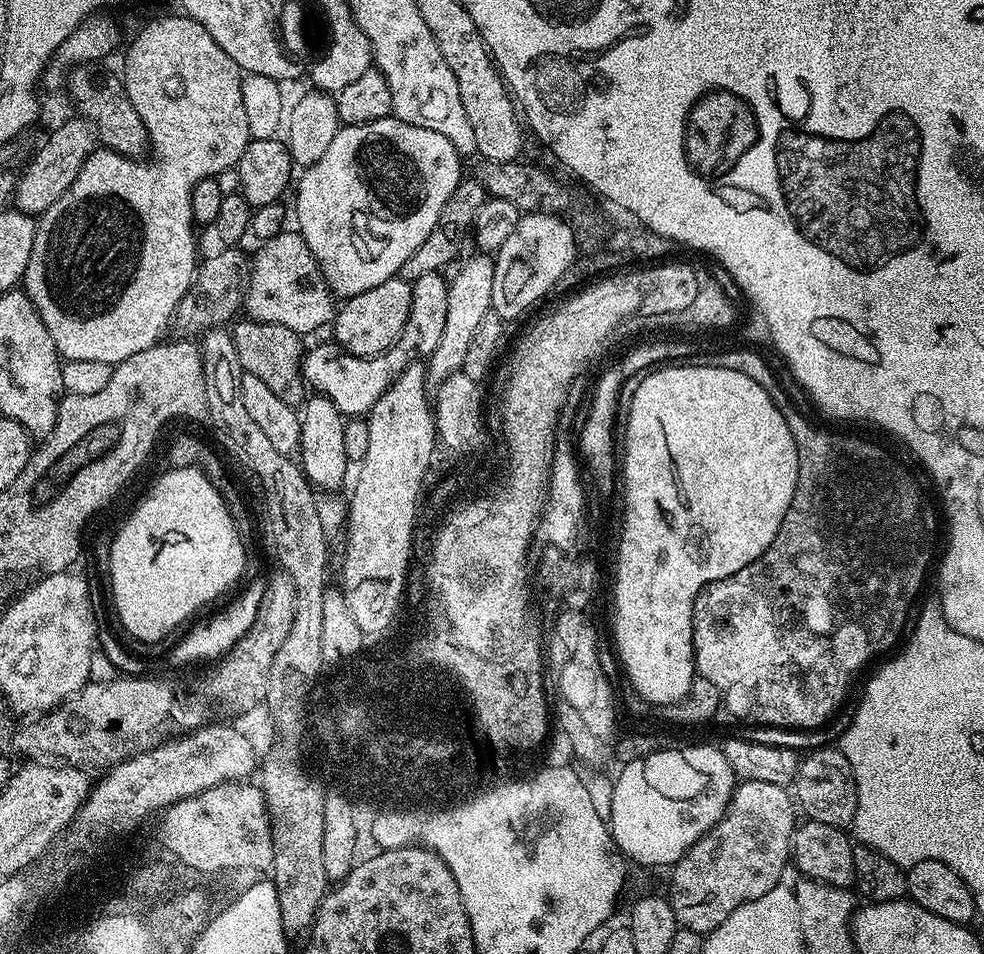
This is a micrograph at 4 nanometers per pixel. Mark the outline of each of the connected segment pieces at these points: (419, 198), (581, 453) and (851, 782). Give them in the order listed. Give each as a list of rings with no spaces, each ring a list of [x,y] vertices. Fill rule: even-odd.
[[[393,115],[337,130],[326,154],[305,167],[295,185],[295,227],[306,246],[310,246],[324,280],[337,297],[374,290],[374,286],[399,273],[406,258],[430,238],[430,230],[434,230],[450,194],[460,185],[460,164],[462,157],[454,150],[450,138],[434,130],[422,130],[422,126],[410,126]]]
[[[651,346],[633,347],[625,351],[625,356],[617,362],[613,368],[605,367],[600,381],[596,380],[590,392],[588,401],[588,412],[585,414],[584,423],[578,428],[578,456],[582,464],[590,464],[592,472],[596,473],[595,481],[603,492],[609,489],[611,479],[611,429],[616,425],[616,412],[619,410],[619,394],[623,390],[625,382],[636,373],[643,373],[661,362],[668,362],[673,359],[668,348]]]
[[[839,747],[816,748],[800,761],[794,781],[794,799],[799,811],[814,822],[826,822],[826,826],[847,829],[856,817],[858,794],[856,779],[850,762]]]

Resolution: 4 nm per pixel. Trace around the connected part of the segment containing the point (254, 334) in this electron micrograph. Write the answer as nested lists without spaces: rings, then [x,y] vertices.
[[[237,319],[231,325],[230,331],[234,350],[238,350],[238,362],[244,367],[244,371],[254,374],[254,378],[259,378],[272,393],[282,398],[282,402],[293,406],[303,405],[306,399],[306,385],[302,361],[306,344],[300,341],[303,340],[301,333],[290,330],[286,326],[278,326],[274,322],[243,319]]]

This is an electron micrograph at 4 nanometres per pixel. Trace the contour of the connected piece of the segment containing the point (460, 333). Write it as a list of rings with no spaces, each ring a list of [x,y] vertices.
[[[488,254],[472,256],[460,268],[456,277],[451,277],[446,298],[446,323],[442,329],[442,342],[434,346],[431,356],[426,360],[429,381],[439,386],[450,374],[461,371],[466,362],[466,349],[470,347],[470,338],[474,338],[474,329],[482,317],[492,311],[494,294],[495,259]]]

